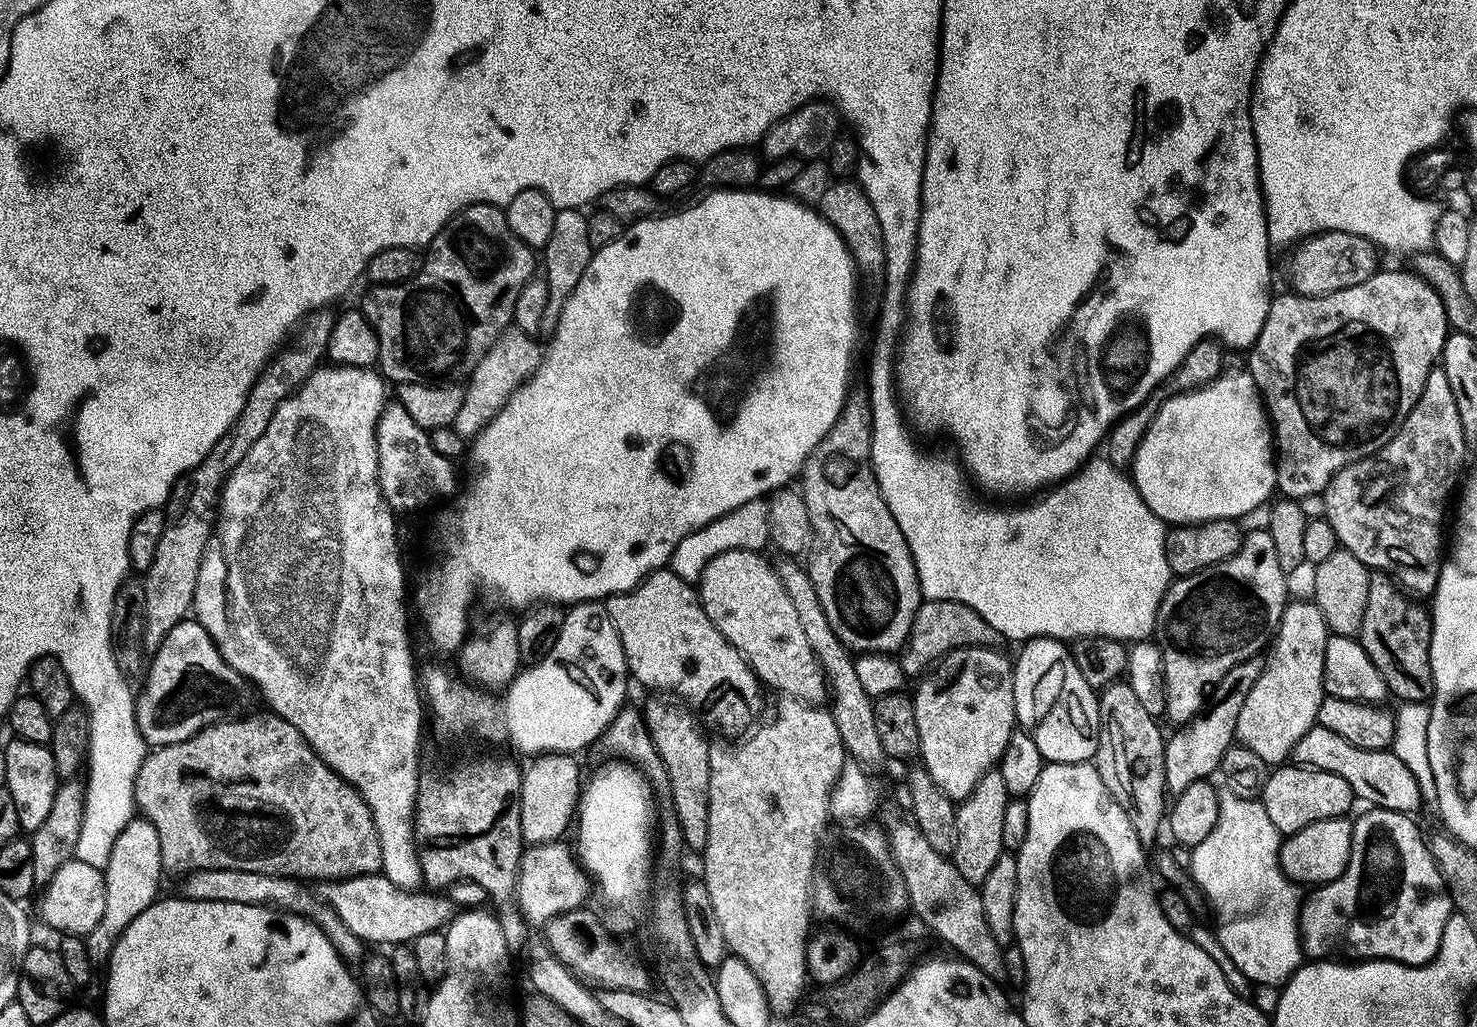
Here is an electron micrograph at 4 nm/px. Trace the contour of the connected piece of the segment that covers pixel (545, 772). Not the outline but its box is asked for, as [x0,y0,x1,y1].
[519,752,582,845]

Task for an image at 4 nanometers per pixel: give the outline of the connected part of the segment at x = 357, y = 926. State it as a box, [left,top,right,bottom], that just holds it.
[318,873,456,946]

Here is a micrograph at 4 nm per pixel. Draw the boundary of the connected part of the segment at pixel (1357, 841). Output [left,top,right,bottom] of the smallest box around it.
[1300,807,1454,964]

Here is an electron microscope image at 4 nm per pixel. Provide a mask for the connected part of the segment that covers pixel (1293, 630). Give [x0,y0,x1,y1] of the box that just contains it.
[1236,599,1330,766]

